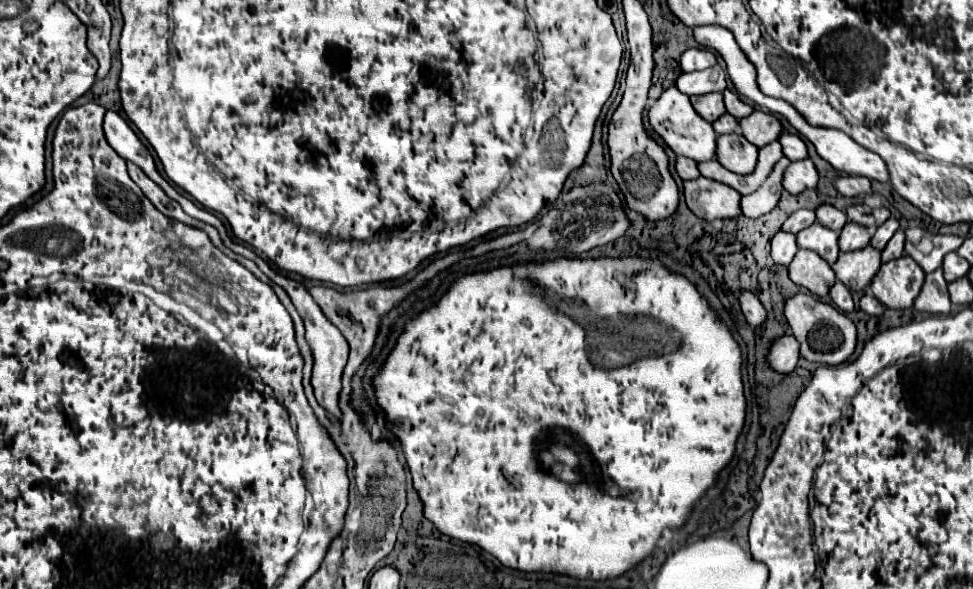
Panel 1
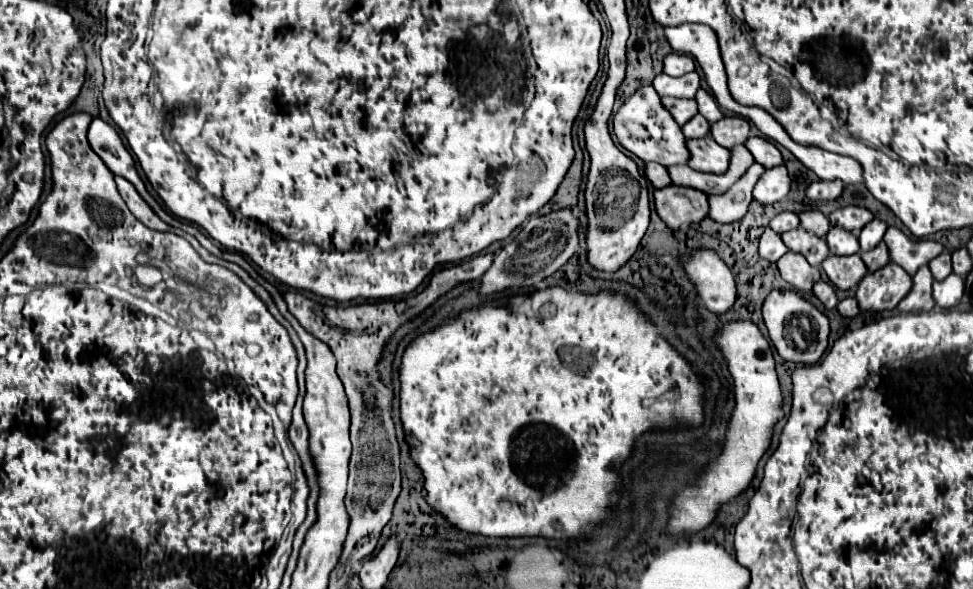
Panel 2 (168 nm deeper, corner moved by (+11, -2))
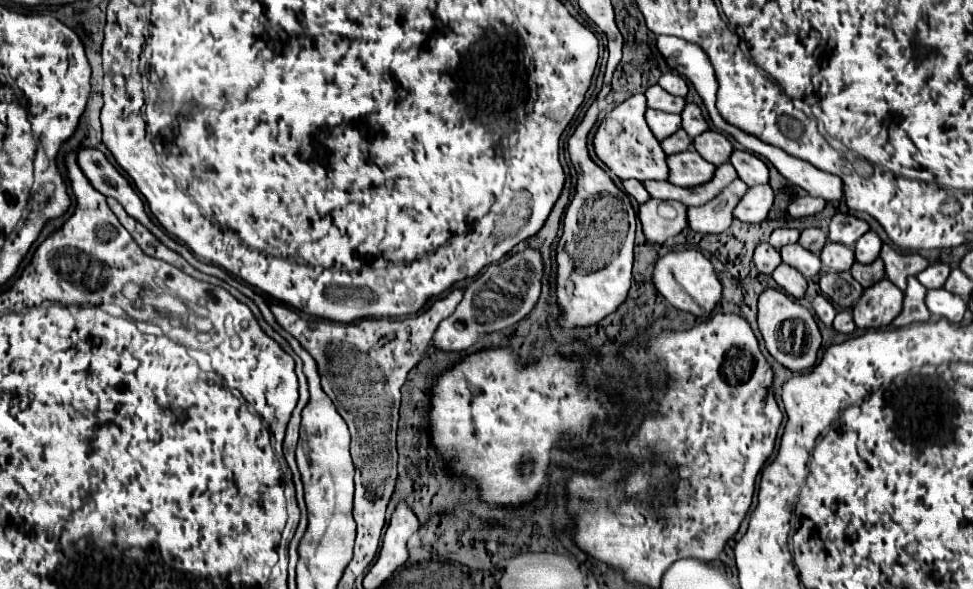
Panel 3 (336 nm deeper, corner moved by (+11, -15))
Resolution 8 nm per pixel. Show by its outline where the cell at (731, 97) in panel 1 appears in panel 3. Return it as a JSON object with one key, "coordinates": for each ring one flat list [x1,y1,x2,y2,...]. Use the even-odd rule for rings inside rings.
{"coordinates":[[687,103,681,117,683,117,683,129,687,131,689,137,697,137,697,135,701,135,703,131,709,129,701,109,695,103]]}

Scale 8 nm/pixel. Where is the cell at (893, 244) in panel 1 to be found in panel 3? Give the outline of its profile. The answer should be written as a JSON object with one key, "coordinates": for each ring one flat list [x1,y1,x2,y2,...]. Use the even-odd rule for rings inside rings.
{"coordinates":[[875,259,873,263,869,265,863,265,863,263,853,263,851,267,851,275,867,289,871,287,873,283,881,281,885,277,885,271,883,271,883,261,881,259]]}

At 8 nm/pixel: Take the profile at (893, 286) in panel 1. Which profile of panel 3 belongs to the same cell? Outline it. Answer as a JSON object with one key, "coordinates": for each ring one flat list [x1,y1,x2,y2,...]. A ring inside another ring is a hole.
{"coordinates":[[881,279,873,287,865,289,861,299,853,307,855,325,861,329,887,327,903,307,903,291,889,279]]}

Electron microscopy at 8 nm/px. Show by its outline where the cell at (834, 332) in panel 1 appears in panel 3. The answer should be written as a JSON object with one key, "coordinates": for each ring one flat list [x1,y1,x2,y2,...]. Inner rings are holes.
{"coordinates":[[767,289,759,297,759,331,763,335,767,351,783,367,791,371,807,371,817,361,817,351,821,347,821,333,815,323,815,317,809,309,787,299,785,293,777,289]]}

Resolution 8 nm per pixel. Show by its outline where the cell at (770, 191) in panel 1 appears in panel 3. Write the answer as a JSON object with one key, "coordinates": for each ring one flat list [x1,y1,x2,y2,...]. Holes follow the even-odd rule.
{"coordinates":[[735,179,729,183,719,197,713,201,701,205,701,207,689,207,687,217,689,217,689,227,697,233,723,233,727,227,733,223,733,209,739,199,747,193,747,183,741,183,741,179]]}

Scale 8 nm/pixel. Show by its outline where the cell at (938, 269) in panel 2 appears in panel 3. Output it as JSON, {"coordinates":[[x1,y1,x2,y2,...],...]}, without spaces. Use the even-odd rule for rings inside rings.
{"coordinates":[[937,263,937,265,929,265,925,271,921,271,917,275,917,279,927,287,927,289,941,289,949,277,951,269,949,265,943,265,943,263]]}

